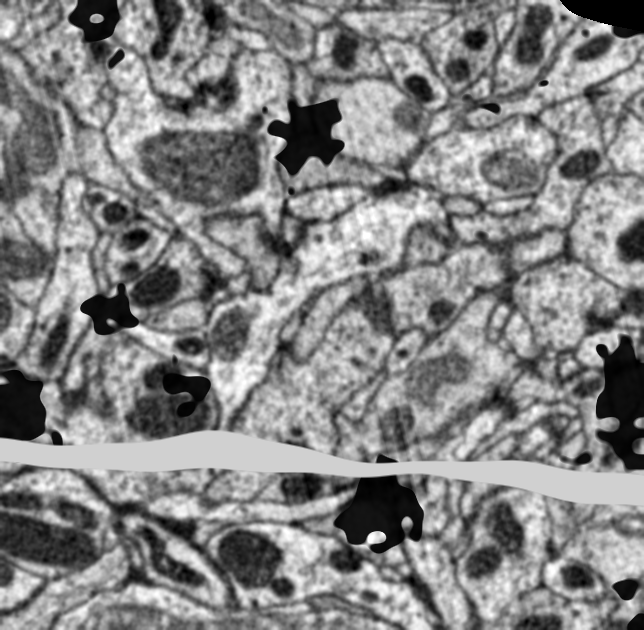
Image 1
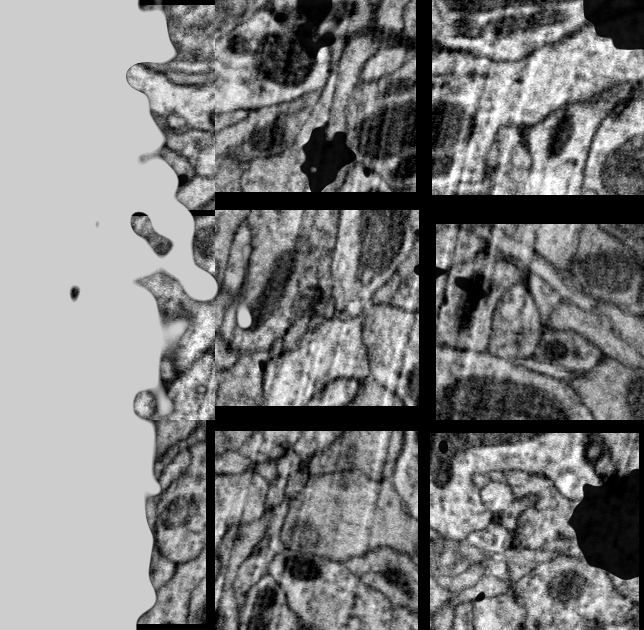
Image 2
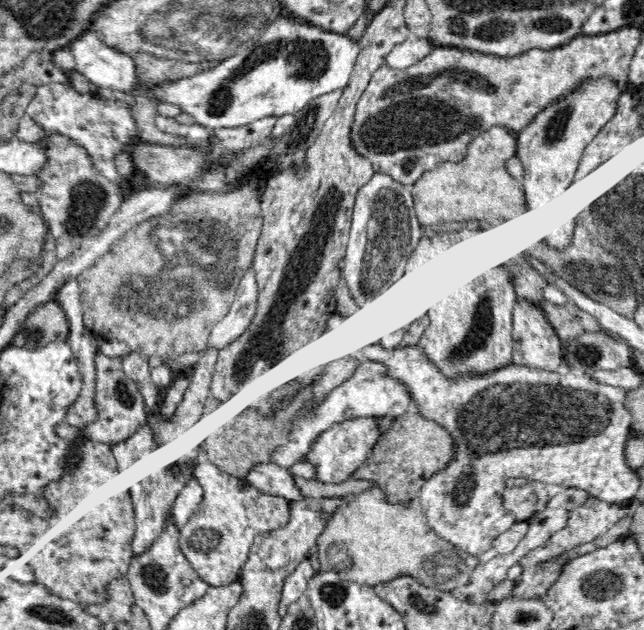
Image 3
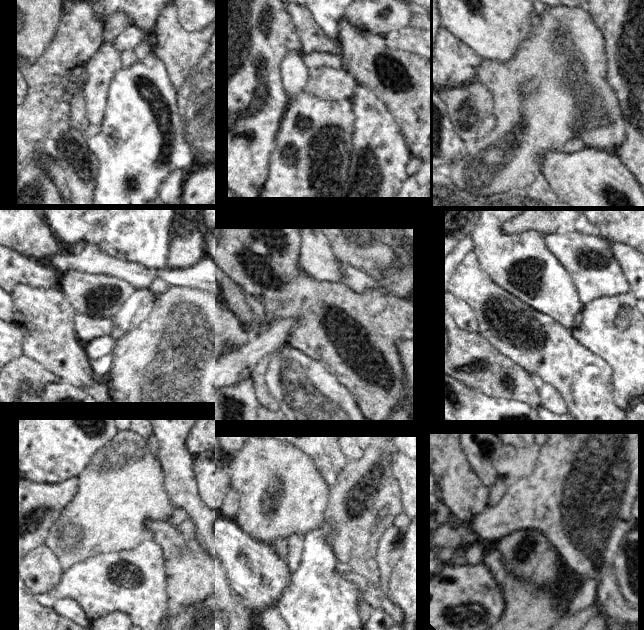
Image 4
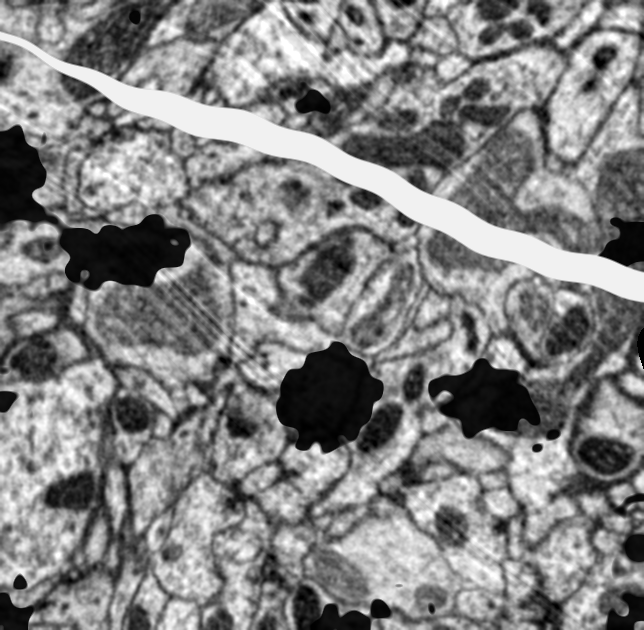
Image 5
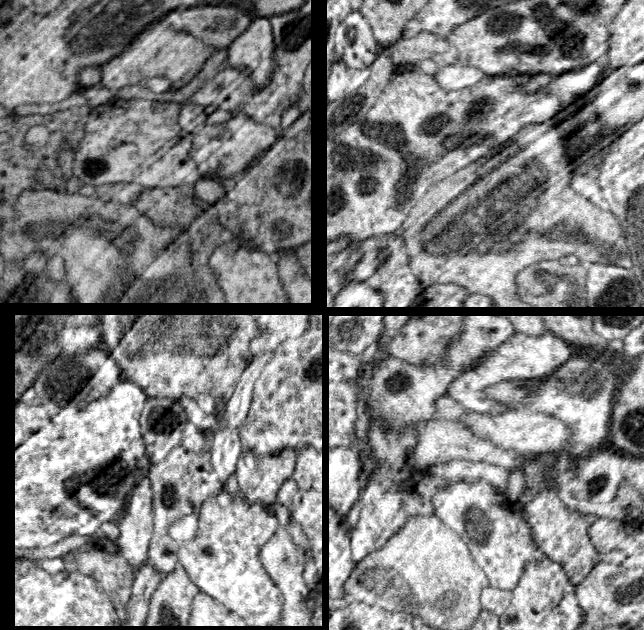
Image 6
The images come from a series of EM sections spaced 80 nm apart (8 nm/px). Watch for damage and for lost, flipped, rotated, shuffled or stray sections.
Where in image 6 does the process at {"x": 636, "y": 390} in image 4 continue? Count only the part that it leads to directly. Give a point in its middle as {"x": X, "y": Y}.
{"x": 223, "y": 563}

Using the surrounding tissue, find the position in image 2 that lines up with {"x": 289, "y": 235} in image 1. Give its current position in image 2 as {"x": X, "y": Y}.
{"x": 360, "y": 342}

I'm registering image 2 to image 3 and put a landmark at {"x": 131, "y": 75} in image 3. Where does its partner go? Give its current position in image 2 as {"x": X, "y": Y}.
{"x": 156, "y": 91}

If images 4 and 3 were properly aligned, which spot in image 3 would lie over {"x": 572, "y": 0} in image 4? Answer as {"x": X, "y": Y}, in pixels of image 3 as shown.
{"x": 402, "y": 208}

